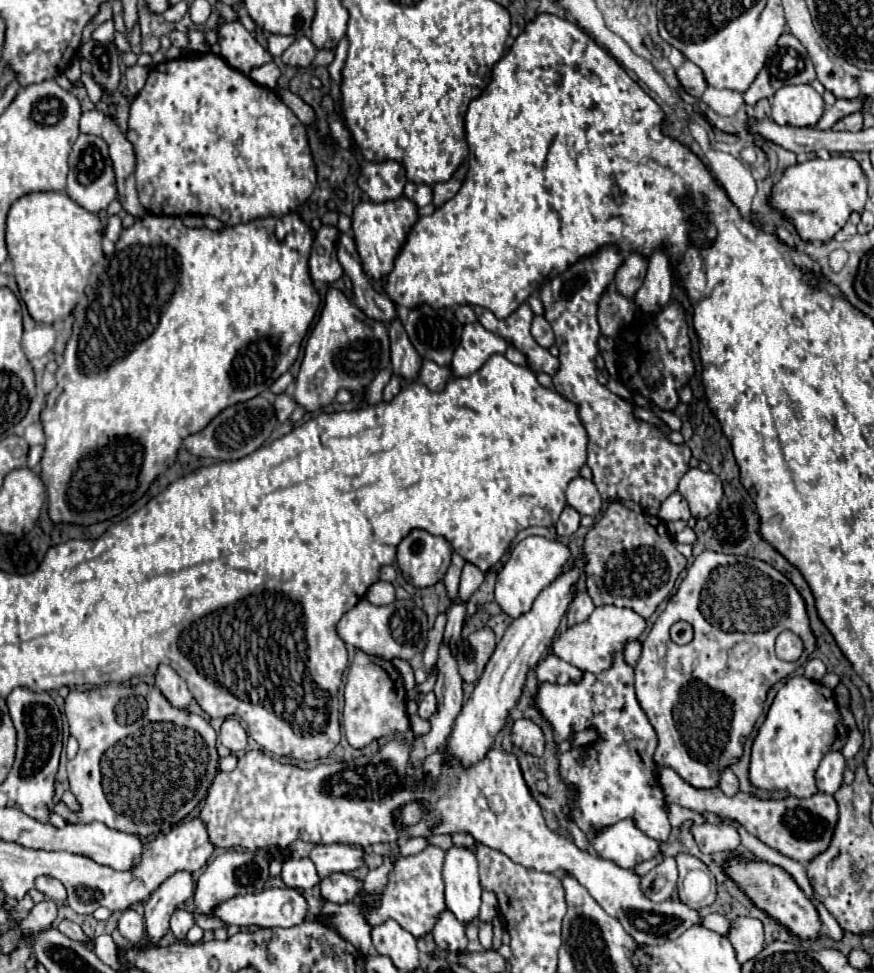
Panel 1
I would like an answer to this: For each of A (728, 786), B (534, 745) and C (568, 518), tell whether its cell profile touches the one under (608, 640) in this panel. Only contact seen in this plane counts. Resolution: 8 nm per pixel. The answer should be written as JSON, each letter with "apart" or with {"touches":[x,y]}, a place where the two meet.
{"A":"apart","B":"apart","C":"apart"}

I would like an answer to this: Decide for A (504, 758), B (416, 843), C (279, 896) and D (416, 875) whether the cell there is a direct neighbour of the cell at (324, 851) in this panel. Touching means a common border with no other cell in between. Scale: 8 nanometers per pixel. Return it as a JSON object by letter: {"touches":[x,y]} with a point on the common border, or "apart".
{"A":{"touches":[340,842]},"B":"apart","C":"apart","D":"apart"}

